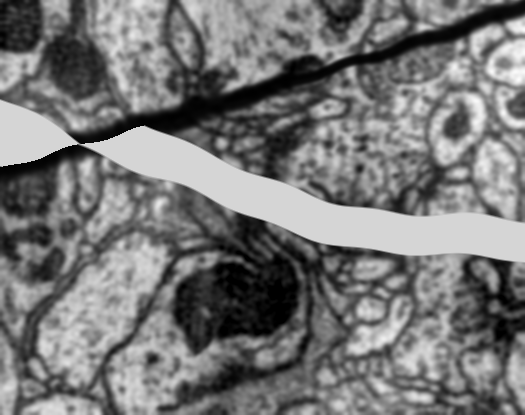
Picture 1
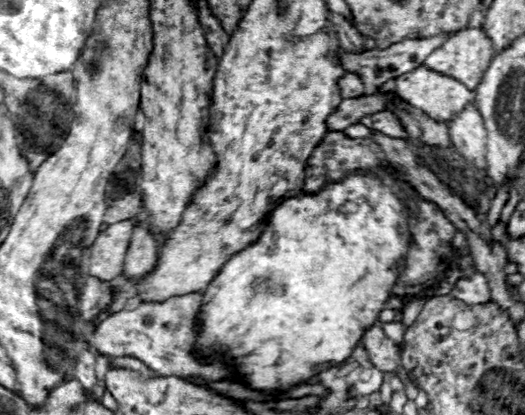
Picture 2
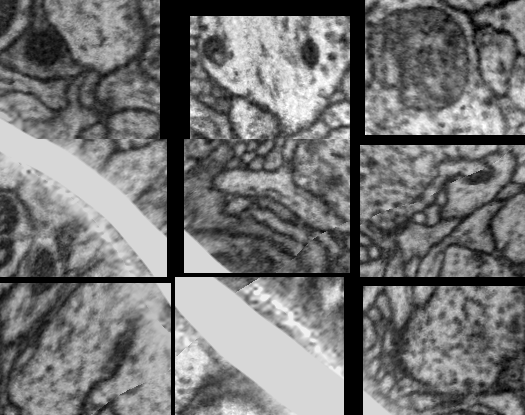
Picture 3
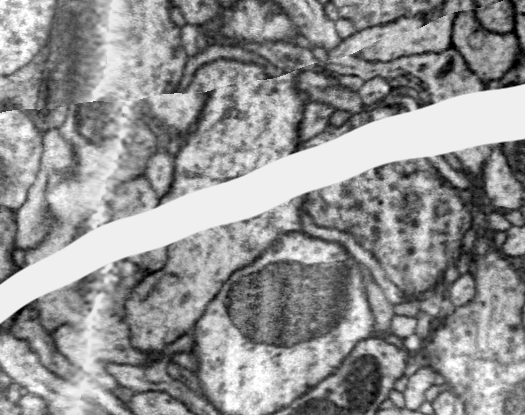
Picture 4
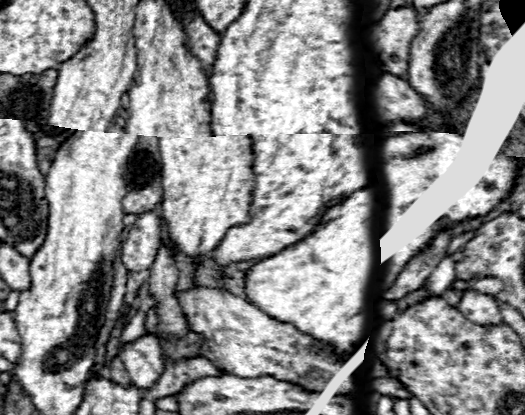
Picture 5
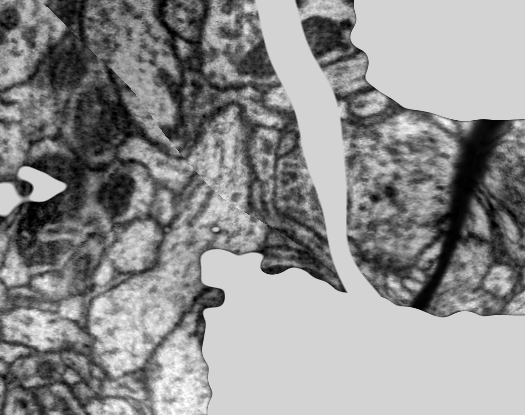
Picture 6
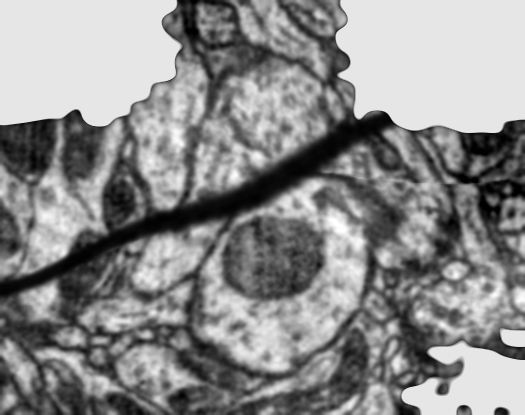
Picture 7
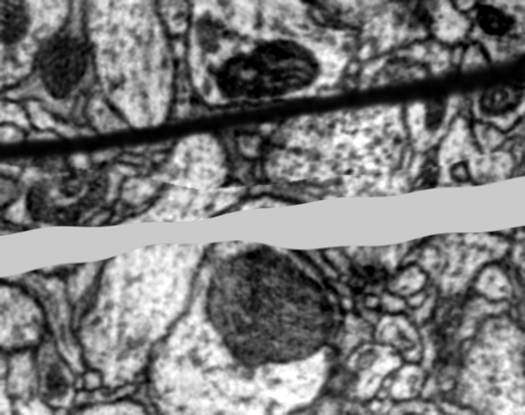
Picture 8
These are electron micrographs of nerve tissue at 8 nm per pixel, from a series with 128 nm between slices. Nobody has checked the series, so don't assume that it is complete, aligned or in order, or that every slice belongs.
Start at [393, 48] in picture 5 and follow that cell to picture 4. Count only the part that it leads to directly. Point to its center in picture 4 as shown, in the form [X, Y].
[432, 31]

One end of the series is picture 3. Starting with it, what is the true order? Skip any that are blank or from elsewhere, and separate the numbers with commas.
3, 1, 8, 6, 4, 7, 2, 5

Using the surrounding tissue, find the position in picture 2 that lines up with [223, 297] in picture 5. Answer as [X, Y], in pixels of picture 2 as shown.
[195, 308]

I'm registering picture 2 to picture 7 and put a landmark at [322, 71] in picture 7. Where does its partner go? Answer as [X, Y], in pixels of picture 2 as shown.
[336, 60]

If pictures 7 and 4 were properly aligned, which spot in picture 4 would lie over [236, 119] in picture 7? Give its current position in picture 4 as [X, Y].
[215, 80]

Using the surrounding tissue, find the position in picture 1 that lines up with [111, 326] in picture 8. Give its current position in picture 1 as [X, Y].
[80, 334]

